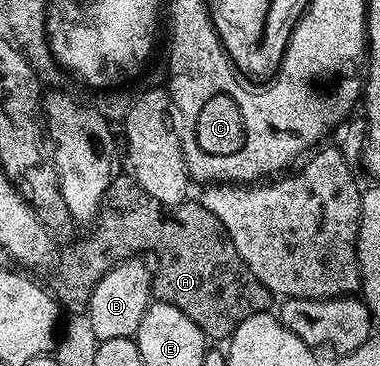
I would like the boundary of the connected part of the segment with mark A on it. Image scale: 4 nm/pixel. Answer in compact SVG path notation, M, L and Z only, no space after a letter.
M130 174L116 175L111 185L105 190L103 200L99 203L98 213L93 221L91 233L84 240L76 239L68 243L67 249L60 251L57 263L54 265L55 277L49 283L50 291L53 293L60 309L64 313L79 312L86 313L87 303L101 278L113 270L123 260L142 257L142 252L152 252L159 259L159 265L154 265L151 274L151 295L160 304L177 306L181 314L189 314L193 322L201 329L208 341L226 341L237 330L245 318L253 318L253 314L261 314L268 311L272 306L273 293L262 286L255 288L256 276L245 266L241 254L233 246L233 242L227 237L226 230L221 222L210 212L205 210L201 202L184 202L173 209L173 215L162 204L157 203Z

